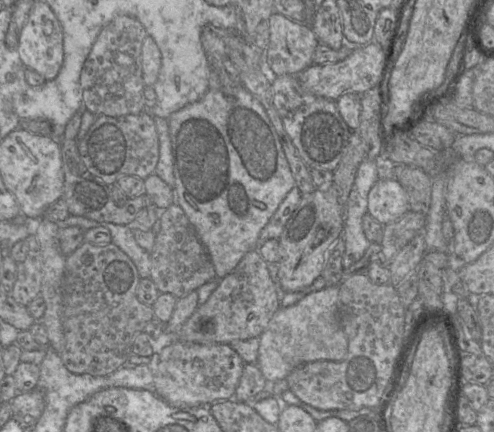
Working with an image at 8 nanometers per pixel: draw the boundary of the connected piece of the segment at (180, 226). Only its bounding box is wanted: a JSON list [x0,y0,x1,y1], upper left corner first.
[150,204,217,299]

